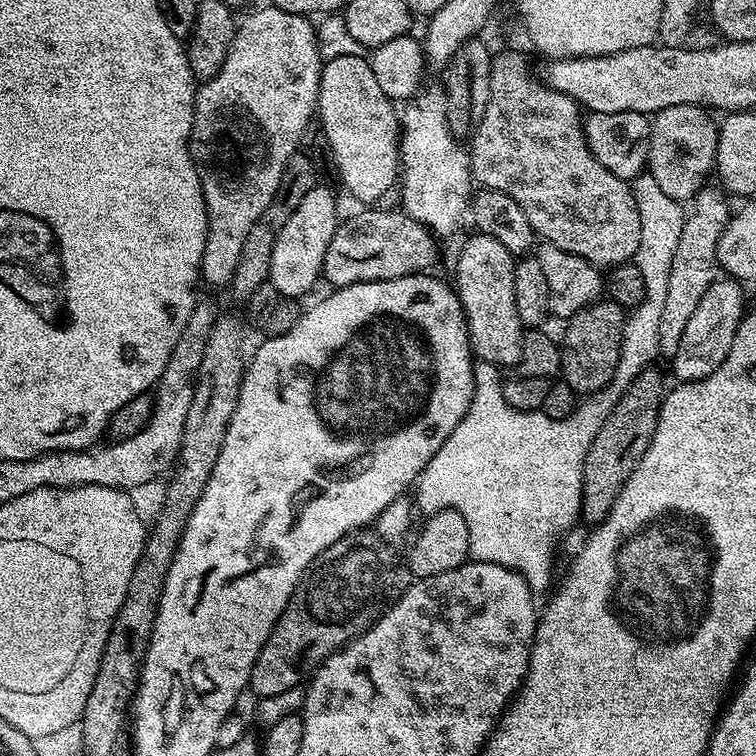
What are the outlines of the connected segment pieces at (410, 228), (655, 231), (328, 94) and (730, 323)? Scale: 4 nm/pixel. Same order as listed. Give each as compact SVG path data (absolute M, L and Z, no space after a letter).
M360 210L353 220L348 220L339 225L330 238L330 246L326 250L324 270L322 273L325 281L332 283L333 289L345 288L358 282L374 282L375 280L389 280L390 278L402 278L403 276L415 276L421 270L432 270L436 264L437 237L423 228L417 220L404 215L403 211L396 212L372 212L376 210Z
M641 174L631 181L634 202L638 206L638 222L642 222L642 238L634 263L642 270L642 282L646 282L644 300L627 313L624 322L622 350L614 378L602 390L585 395L576 408L566 418L554 420L539 410L517 410L511 408L504 397L501 369L495 364L477 363L474 367L474 394L470 410L458 422L454 434L442 442L442 450L430 458L422 470L420 479L414 485L414 504L424 514L444 512L453 508L468 523L470 544L468 550L473 561L481 560L487 564L497 564L520 573L520 576L532 587L533 593L540 591L552 580L552 555L556 552L556 543L563 532L572 528L575 520L581 519L580 503L584 497L584 463L590 450L590 442L598 438L602 422L614 410L618 398L638 378L642 369L660 356L659 322L662 310L666 306L667 282L670 280L671 263L678 249L686 212L675 200L670 198L651 174Z
M343 56L324 60L320 69L320 89L316 99L318 124L324 127L324 136L328 139L328 148L332 151L332 160L340 171L340 180L348 187L352 196L361 200L361 205L372 206L388 191L398 184L400 166L400 129L401 117L395 112L394 101L387 97L374 78L374 70L364 56Z
M717 278L702 296L682 333L678 354L670 362L670 368L676 371L677 381L695 382L706 379L724 361L726 354L730 354L734 334L746 311L744 292L739 287L743 288L735 279Z

